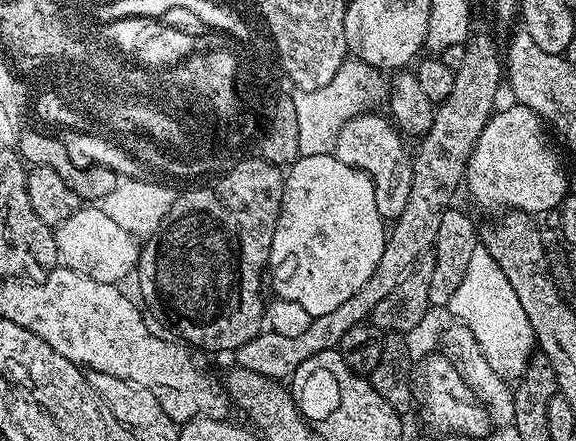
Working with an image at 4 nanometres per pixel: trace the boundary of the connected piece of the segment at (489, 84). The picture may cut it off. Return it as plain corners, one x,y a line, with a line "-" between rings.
471,32
465,47
464,64
454,71
452,92
448,94
448,99
437,102
431,129
417,142
418,154
415,152
412,157
414,170
408,203
389,230
384,255
380,255
380,263
376,271
372,271
372,279
368,279
368,283
352,295
352,299
340,303
336,311
313,318
300,335
291,337
273,331
257,333
248,339
248,343
233,350
232,357
238,360
235,361
237,368
256,371
256,375
264,375
273,381
285,382
293,378
304,359
312,359
312,355
320,355
320,351
337,349
340,339
344,339
352,327
363,324
384,295
392,295
392,287
408,275
412,263
435,248
440,219
444,219
444,211
451,208
453,201
450,200
454,192
463,184
466,164
476,147
476,139
480,139
480,131
484,131
488,119
496,111
494,100
498,97
498,84
504,81
500,45
498,49
492,34

